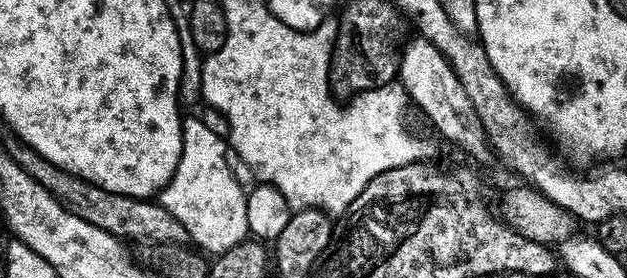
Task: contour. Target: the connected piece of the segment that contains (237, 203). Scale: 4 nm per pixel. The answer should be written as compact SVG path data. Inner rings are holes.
M186 118L181 124L183 149L169 184L159 192L159 202L182 223L186 236L202 252L216 257L239 245L248 235L247 191L232 177L224 156L226 140L207 129L204 118Z

